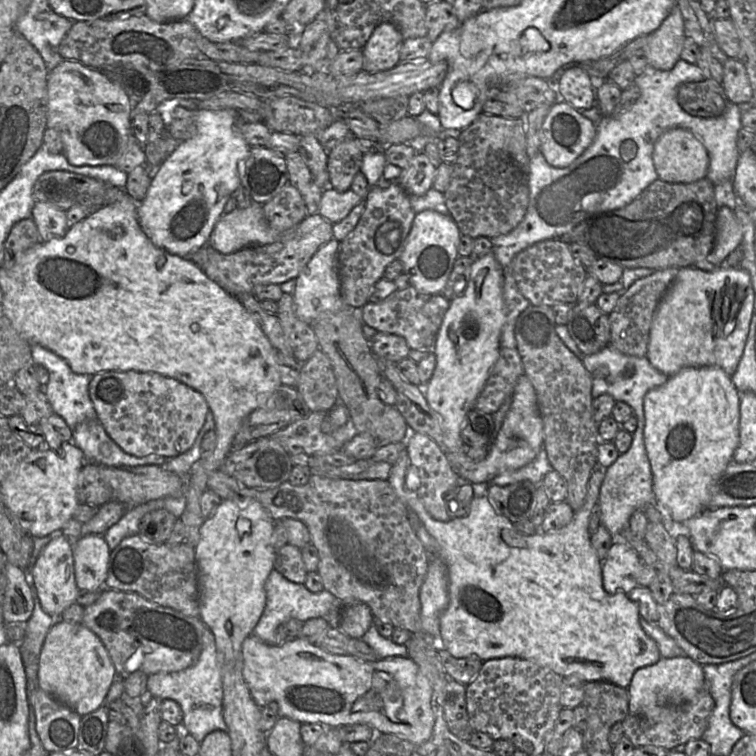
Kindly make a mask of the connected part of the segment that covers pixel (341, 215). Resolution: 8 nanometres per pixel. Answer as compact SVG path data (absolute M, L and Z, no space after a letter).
M332 187L323 189L318 214L335 224L344 219L362 197L352 190L338 191Z

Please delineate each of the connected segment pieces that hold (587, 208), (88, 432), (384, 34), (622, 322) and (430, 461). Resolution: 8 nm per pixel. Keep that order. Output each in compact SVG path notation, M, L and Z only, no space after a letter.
M679 60L675 66L671 70L657 70L653 68L652 66L647 66L645 70L638 76L635 76L634 83L638 86L640 90L640 96L637 99L637 101L624 113L620 115L613 115L611 114L610 116L607 117L602 117L602 119L596 123L596 137L592 144L578 157L576 158L568 167L565 168L558 168L558 167L553 167L548 164L548 162L545 160L543 154L540 151L540 144L539 148L536 151L536 154L532 157L529 158L529 162L527 164L527 172L526 172L526 179L527 179L527 186L529 190L529 201L528 201L528 207L527 211L521 220L521 222L511 231L509 231L506 234L501 234L492 238L489 238L493 247L492 247L492 252L494 254L495 259L500 263L500 265L503 268L503 300L504 300L504 315L505 315L505 323L503 324L501 334L500 334L500 347L505 347L505 348L515 348L516 347L516 339L515 339L515 334L514 334L514 327L516 320L518 316L523 312L525 309L527 309L531 303L521 294L519 291L517 284L513 278L513 275L511 274L511 262L514 259L514 257L521 252L522 250L526 249L527 247L539 242L543 241L546 239L560 239L562 235L570 231L572 228L574 228L577 224L580 222L589 219L593 216L597 216L598 214L602 214L605 212L613 211L620 209L631 202L633 202L640 194L641 192L648 187L652 182L658 179L657 172L655 170L654 164L653 164L653 149L654 149L654 144L657 141L657 139L667 130L673 129L673 128L683 128L688 131L690 131L707 149L708 155L709 155L709 167L708 167L708 172L706 174L706 177L710 179L710 181L716 185L715 186L715 200L719 208L723 206L727 206L730 209L734 211L734 209L737 207L737 205L740 204L736 193L733 189L733 184L732 184L732 178L735 174L736 166L737 166L737 161L740 155L740 152L737 148L737 134L738 131L741 129L742 125L740 122L740 117L741 117L741 112L738 109L738 106L736 104L733 104L731 102L728 103L727 109L725 112L717 117L711 117L711 118L703 118L703 117L696 117L692 116L688 113L686 113L681 106L678 104L676 100L676 88L685 82L700 82L704 79L703 73L701 69L696 65L696 64L691 64L689 62L686 62L684 60Z
M88 420L77 424L72 434L71 442L83 451L85 462L108 466L161 466L173 458L154 454L136 457L126 453L107 434L98 420Z
M391 23L377 26L362 48L363 70L378 73L389 70L400 63L400 50L404 39Z
M676 267L654 270L652 274L636 280L627 289L623 289L616 306L609 313L611 337L608 347L630 356L646 356L654 311L678 271L679 268Z
M413 432L404 443L404 448L408 453L410 465L417 468L420 479L418 488L412 491L415 491L433 518L440 521L450 520L444 497L447 492L461 484L462 478L450 465L446 453L430 437L419 432Z

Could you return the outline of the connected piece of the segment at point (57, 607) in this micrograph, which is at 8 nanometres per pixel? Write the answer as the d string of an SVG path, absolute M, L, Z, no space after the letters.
M56 530L48 536L50 540L35 560L31 557L27 570L31 572L43 610L50 615L60 615L66 608L76 603L80 590L75 581L72 545L61 530Z

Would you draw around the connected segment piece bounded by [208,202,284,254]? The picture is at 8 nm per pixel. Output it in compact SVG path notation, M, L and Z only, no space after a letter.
M252 202L247 208L236 208L223 214L211 232L208 244L228 254L252 245L274 243L283 234L270 226L263 204Z

